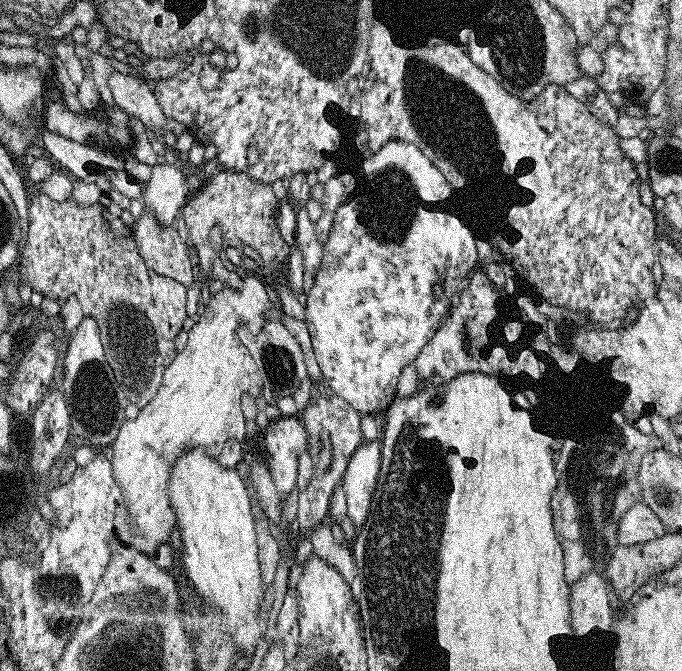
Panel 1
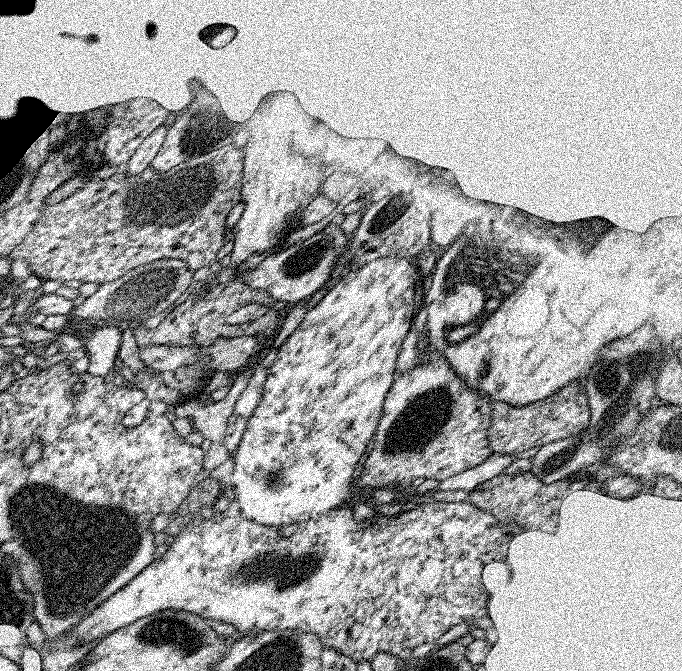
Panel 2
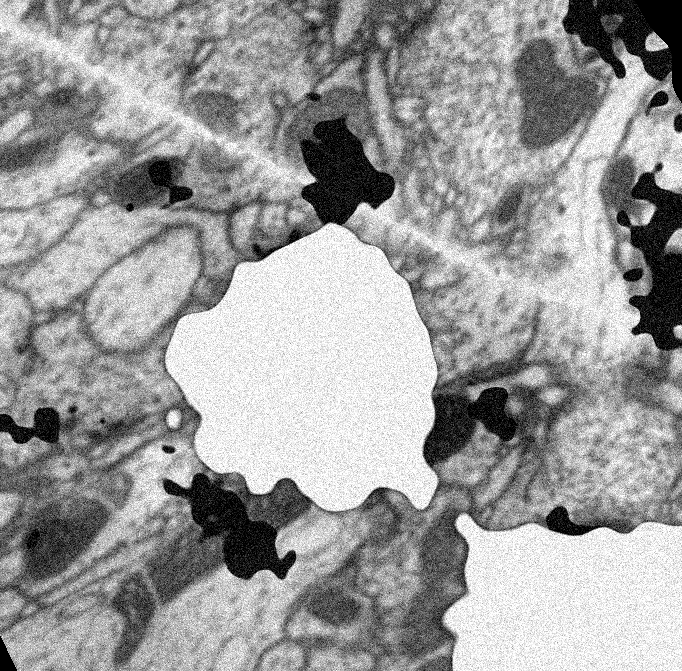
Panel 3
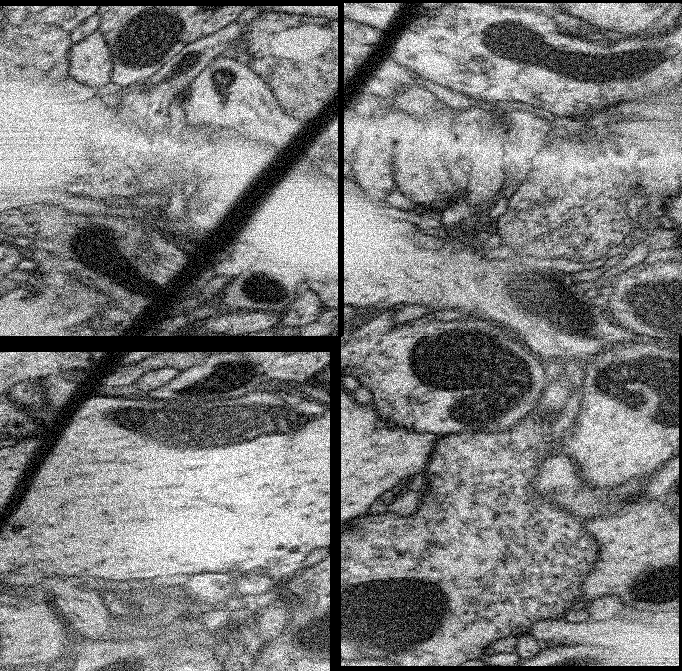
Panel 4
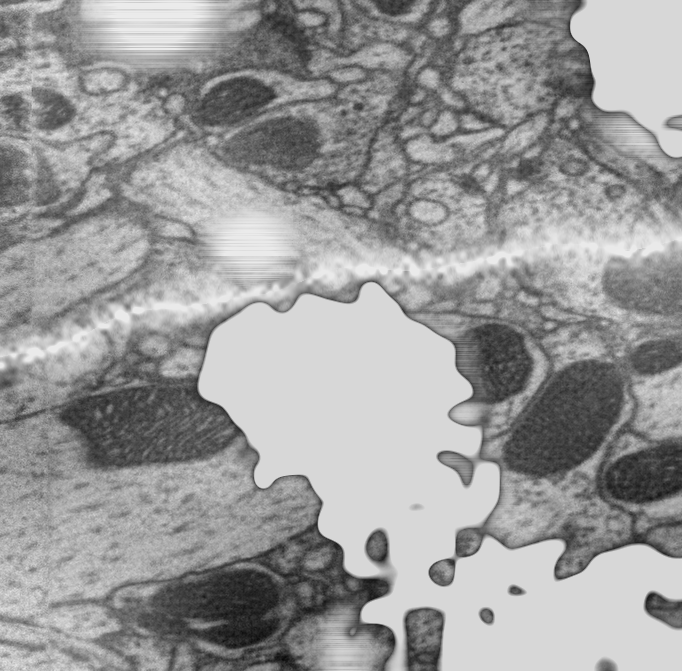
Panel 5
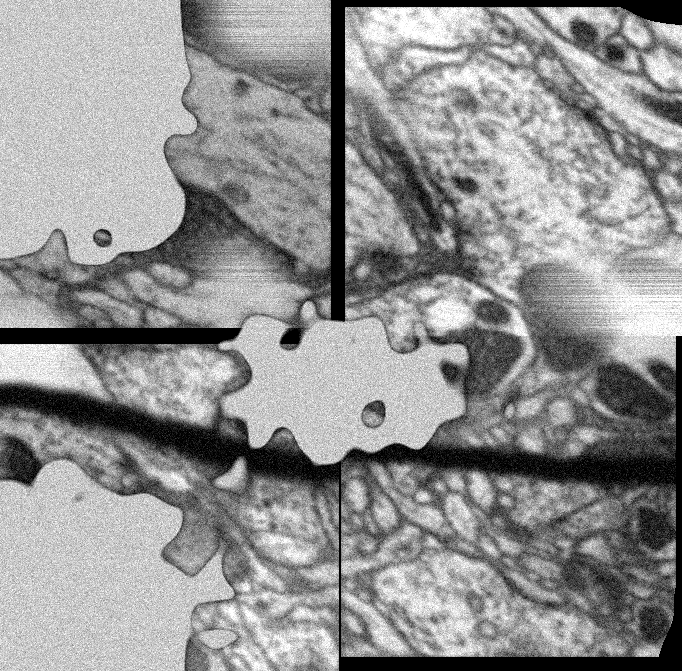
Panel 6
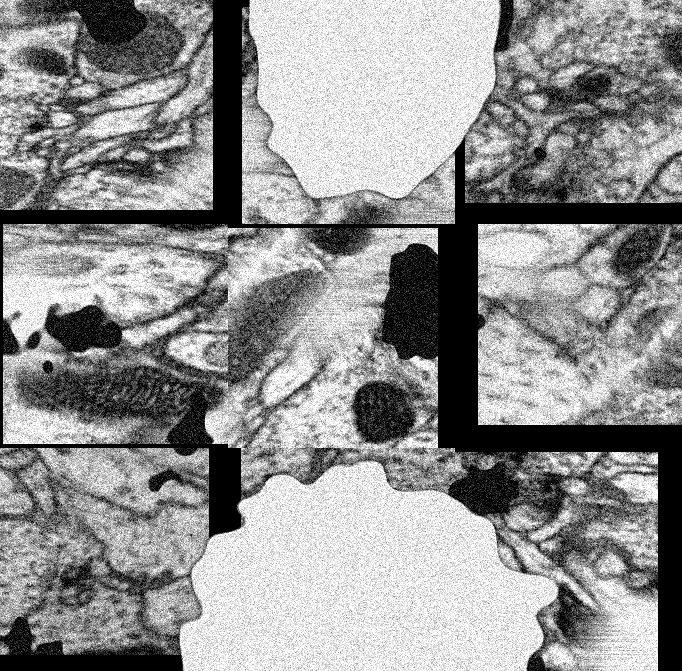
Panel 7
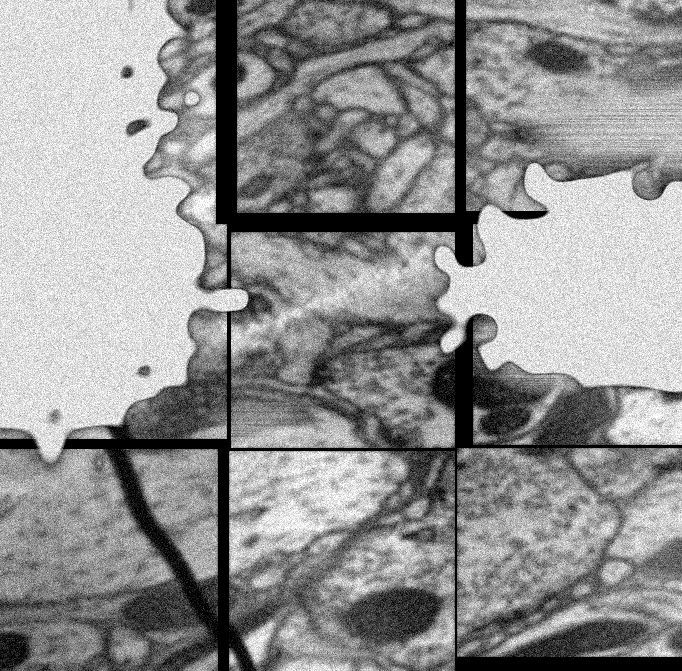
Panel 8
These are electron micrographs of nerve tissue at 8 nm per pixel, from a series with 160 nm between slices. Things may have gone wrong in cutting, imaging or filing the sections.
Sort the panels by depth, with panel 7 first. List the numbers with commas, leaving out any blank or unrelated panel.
7, 3, 2, 1, 5, 6, 8, 4

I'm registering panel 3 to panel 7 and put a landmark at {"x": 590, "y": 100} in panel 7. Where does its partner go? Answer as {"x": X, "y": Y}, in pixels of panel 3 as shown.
{"x": 521, "y": 209}

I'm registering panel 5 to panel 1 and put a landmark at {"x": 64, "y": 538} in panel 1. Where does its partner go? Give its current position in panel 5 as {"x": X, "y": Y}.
{"x": 100, "y": 97}

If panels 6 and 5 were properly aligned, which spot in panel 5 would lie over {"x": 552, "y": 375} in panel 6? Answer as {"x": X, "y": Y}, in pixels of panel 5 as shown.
{"x": 572, "y": 359}

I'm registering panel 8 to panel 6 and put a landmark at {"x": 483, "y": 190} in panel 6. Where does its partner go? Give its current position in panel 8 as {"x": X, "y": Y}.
{"x": 448, "y": 534}

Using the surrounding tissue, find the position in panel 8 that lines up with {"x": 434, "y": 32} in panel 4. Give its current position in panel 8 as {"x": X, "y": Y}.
{"x": 472, "y": 55}

